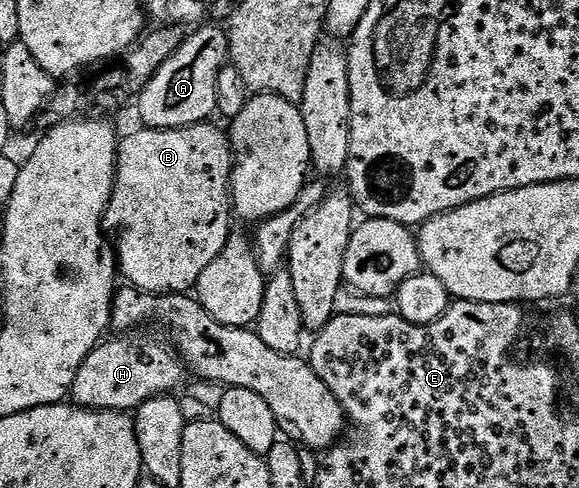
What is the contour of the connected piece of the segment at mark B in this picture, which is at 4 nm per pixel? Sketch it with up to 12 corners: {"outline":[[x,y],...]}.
{"outline":[[215,123],[120,140],[117,269],[194,290],[233,232]]}

